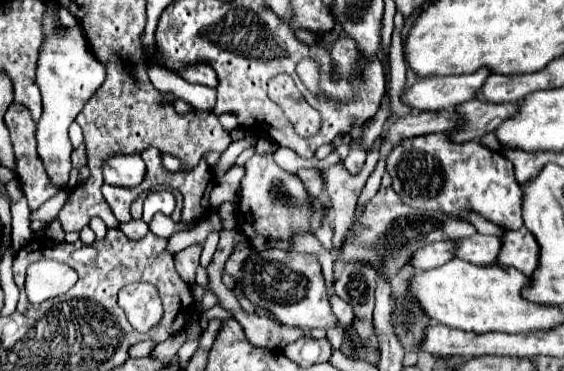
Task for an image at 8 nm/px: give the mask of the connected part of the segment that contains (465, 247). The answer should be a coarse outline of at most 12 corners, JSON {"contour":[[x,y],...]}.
{"contour":[[499,237],[457,241],[457,257],[473,265],[497,263]]}

